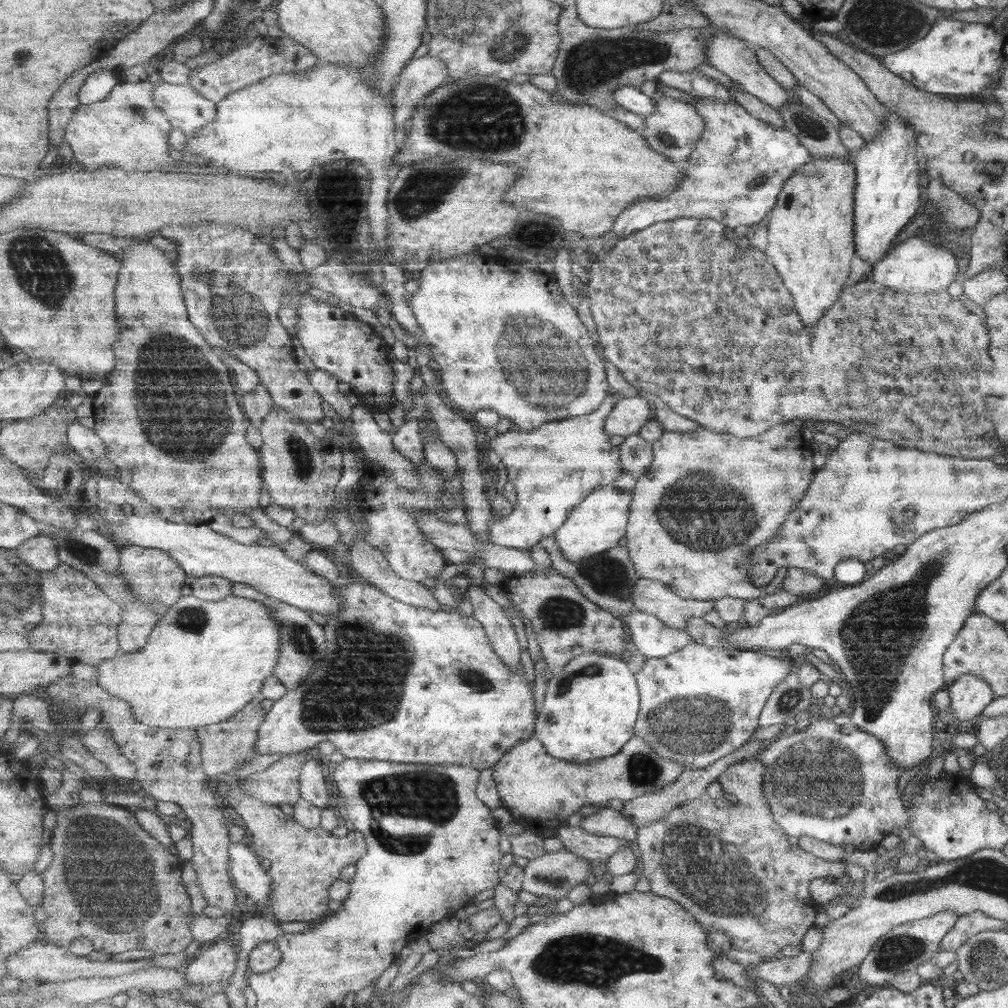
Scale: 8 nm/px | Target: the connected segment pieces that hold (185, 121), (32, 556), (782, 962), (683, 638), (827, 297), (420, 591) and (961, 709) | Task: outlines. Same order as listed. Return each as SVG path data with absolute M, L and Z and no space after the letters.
M161 80L154 88L158 106L172 117L174 128L181 128L190 138L217 119L218 105L189 84Z
M44 534L27 540L17 548L17 552L38 572L56 570L61 565L58 544L52 537Z
M806 951L798 956L784 957L770 961L762 961L758 966L744 967L745 974L750 980L762 979L775 985L777 989L788 984L807 982L810 967L812 967L813 956Z
M634 611L622 618L631 628L638 653L649 658L666 658L696 642L686 630L678 630L648 612Z
M852 151L847 158L814 157L787 179L768 215L766 256L791 292L796 312L808 328L838 300L851 272L855 184Z
M360 537L351 546L353 566L362 581L370 582L390 596L417 607L439 611L442 603L435 592L418 581L400 576L389 558L366 537Z
M976 675L959 676L952 685L946 686L946 690L950 698L950 708L945 715L950 728L980 719L983 710L995 698L988 682Z

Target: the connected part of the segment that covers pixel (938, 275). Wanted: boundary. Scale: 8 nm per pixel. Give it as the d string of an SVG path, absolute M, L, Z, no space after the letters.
M908 238L902 244L891 248L880 261L873 265L870 276L878 284L905 293L946 291L946 288L959 278L954 253L950 249L938 247L924 238Z

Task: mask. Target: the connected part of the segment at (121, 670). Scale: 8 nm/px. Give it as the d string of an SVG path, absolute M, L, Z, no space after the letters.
M194 594L184 595L178 604L170 607L167 615L158 623L158 626L154 629L153 635L149 640L148 646L143 648L140 654L122 652L122 654L119 653L114 660L106 660L106 662L96 666L100 674L98 680L102 688L108 690L110 694L114 694L116 698L126 700L126 702L130 704L132 710L134 710L136 722L148 724L148 726L152 726L152 728L170 728L174 730L192 728L199 730L204 726L221 724L226 720L233 719L234 716L237 716L242 710L245 710L255 699L260 698L263 693L264 683L266 683L268 678L274 676L277 671L279 660L281 660L282 639L281 624L278 624L273 610L260 601L230 595L228 598L220 600L220 602L214 602L202 600Z

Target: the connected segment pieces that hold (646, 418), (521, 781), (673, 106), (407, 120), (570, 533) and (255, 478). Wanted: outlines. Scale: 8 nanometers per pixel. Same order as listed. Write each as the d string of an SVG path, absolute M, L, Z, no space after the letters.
M643 393L635 397L619 397L617 408L607 420L607 431L611 436L640 435L655 416L651 402Z
M534 736L532 739L518 745L517 748L514 748L514 751L504 757L496 766L494 776L501 797L505 802L505 807L509 812L528 831L544 834L552 828L557 829L566 825L568 818L573 814L578 814L580 808L584 808L584 806L596 805L603 807L614 798L619 798L627 803L674 784L686 772L686 766L680 762L662 758L646 741L646 739L636 736L617 756L579 764L570 763L550 755L545 744L537 736Z
M664 95L657 102L657 111L652 116L644 117L646 129L644 136L649 143L679 167L686 169L691 164L691 156L707 130L702 113L692 103Z
M424 55L414 58L403 70L395 91L395 117L397 120L398 144L406 144L413 127L413 118L423 102L437 88L451 80L448 64L440 57Z
M616 485L601 487L573 510L566 524L558 531L555 537L559 547L572 562L582 562L588 557L620 546L620 540L627 536L630 529L632 506L632 493L623 491Z
M132 238L124 241L126 246L122 260L125 263L124 269L121 271L121 281L117 286L117 300L120 302L118 304L118 318L120 318L120 324L122 324L122 336L120 336L122 338L122 348L120 348L120 340L118 340L118 344L116 344L118 366L111 372L108 378L109 385L106 386L94 401L95 429L106 441L107 456L116 465L115 474L127 485L130 484L132 488L136 488L136 493L142 496L142 498L156 506L156 508L159 508L160 514L164 519L178 523L204 525L214 520L218 514L228 516L247 514L247 516L251 516L255 520L255 524L258 527L269 532L269 538L272 541L284 546L284 544L294 538L296 530L276 522L265 511L262 504L260 504L262 491L266 489L264 464L261 459L261 451L249 441L250 424L248 416L244 414L244 410L242 410L243 406L240 406L240 402L236 398L236 392L234 392L234 384L232 384L232 376L230 376L232 368L228 368L228 363L222 360L219 352L212 348L209 340L191 319L189 306L183 290L182 274L178 271L176 263L171 260L171 256L167 252L156 248L156 246L152 246L151 242L146 242L146 246L144 246L142 244L144 239Z

